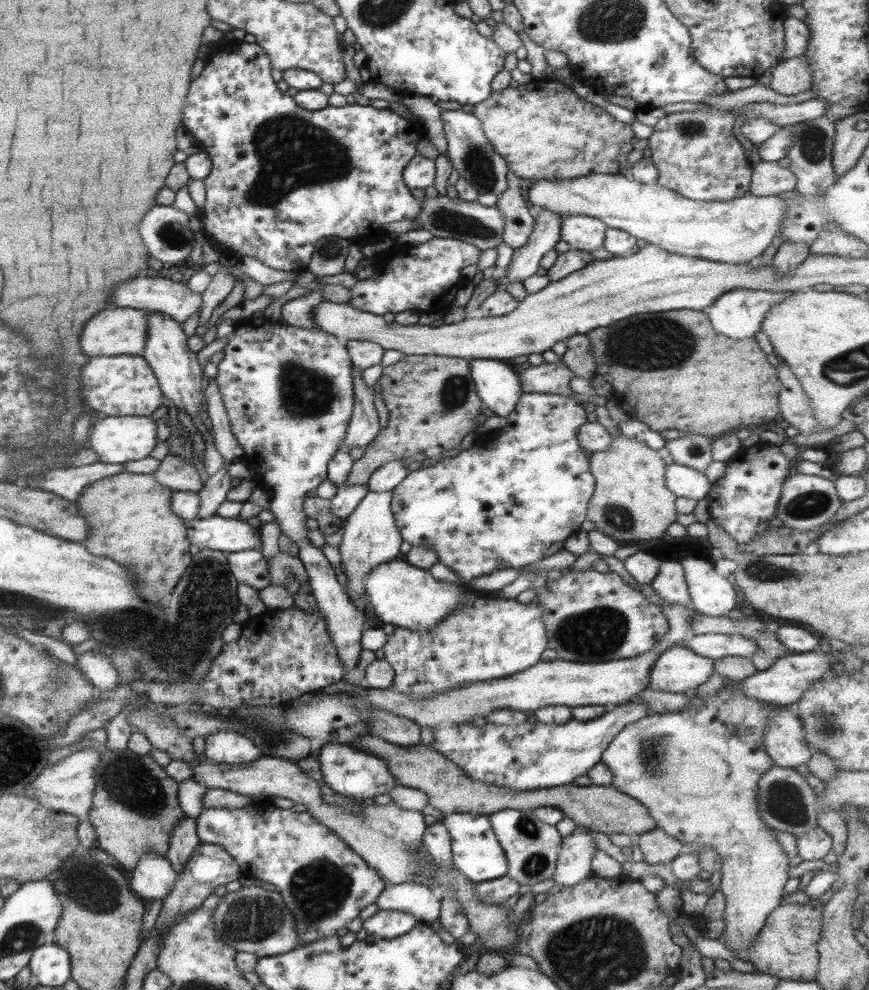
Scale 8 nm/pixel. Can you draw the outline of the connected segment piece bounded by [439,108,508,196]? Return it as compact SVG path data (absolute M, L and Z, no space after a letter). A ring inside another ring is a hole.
M439 108L439 118L446 142L446 156L458 176L472 186L478 194L489 192L489 194L498 196L500 192L503 192L506 189L507 164L503 157L492 149L491 143L482 131L480 120L473 113L465 113L461 109Z

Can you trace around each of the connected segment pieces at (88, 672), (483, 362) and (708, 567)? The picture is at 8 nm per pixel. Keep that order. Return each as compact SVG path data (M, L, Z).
M87 651L77 657L75 668L89 681L96 690L114 689L121 684L116 676L116 670L105 655Z
M491 359L467 360L479 401L497 417L506 417L521 397L518 370Z
M683 556L678 563L683 569L690 606L708 617L723 617L737 604L733 585L715 573L713 564L705 559Z

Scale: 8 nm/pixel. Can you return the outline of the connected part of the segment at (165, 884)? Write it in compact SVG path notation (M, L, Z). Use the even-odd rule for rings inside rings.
M145 852L128 874L128 887L139 900L162 900L175 880L176 873L164 856Z

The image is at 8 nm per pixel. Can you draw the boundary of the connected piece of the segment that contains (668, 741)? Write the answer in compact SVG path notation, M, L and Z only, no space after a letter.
M723 679L722 686L712 696L702 698L692 692L688 694L686 705L677 712L645 715L643 718L635 719L633 722L626 724L613 736L609 746L607 746L603 754L601 754L600 762L607 767L607 770L611 773L611 777L613 777L610 786L623 794L627 794L627 797L635 799L641 807L645 807L645 809L647 809L647 815L653 819L653 823L656 824L657 829L661 829L665 834L668 834L671 838L678 840L682 844L688 844L689 846L700 846L700 844L702 844L702 846L706 846L706 848L710 848L715 851L715 854L718 854L718 859L721 860L721 862L719 873L716 875L716 879L719 882L717 890L723 894L725 899L724 915L722 916L725 930L721 934L719 941L723 942L732 956L734 956L737 951L746 949L746 946L752 941L752 938L759 932L767 915L779 904L781 897L785 895L782 887L785 885L787 879L789 879L789 866L786 854L783 852L783 849L781 849L781 845L777 843L773 831L765 826L765 822L763 822L761 816L757 814L757 802L755 802L758 795L757 782L759 782L759 777L769 771L774 764L771 759L768 758L765 750L763 750L761 739L763 739L763 732L765 732L766 729L766 720L772 717L776 708L778 708L777 705L755 700L754 698L749 698L747 695L744 695L740 681Z

